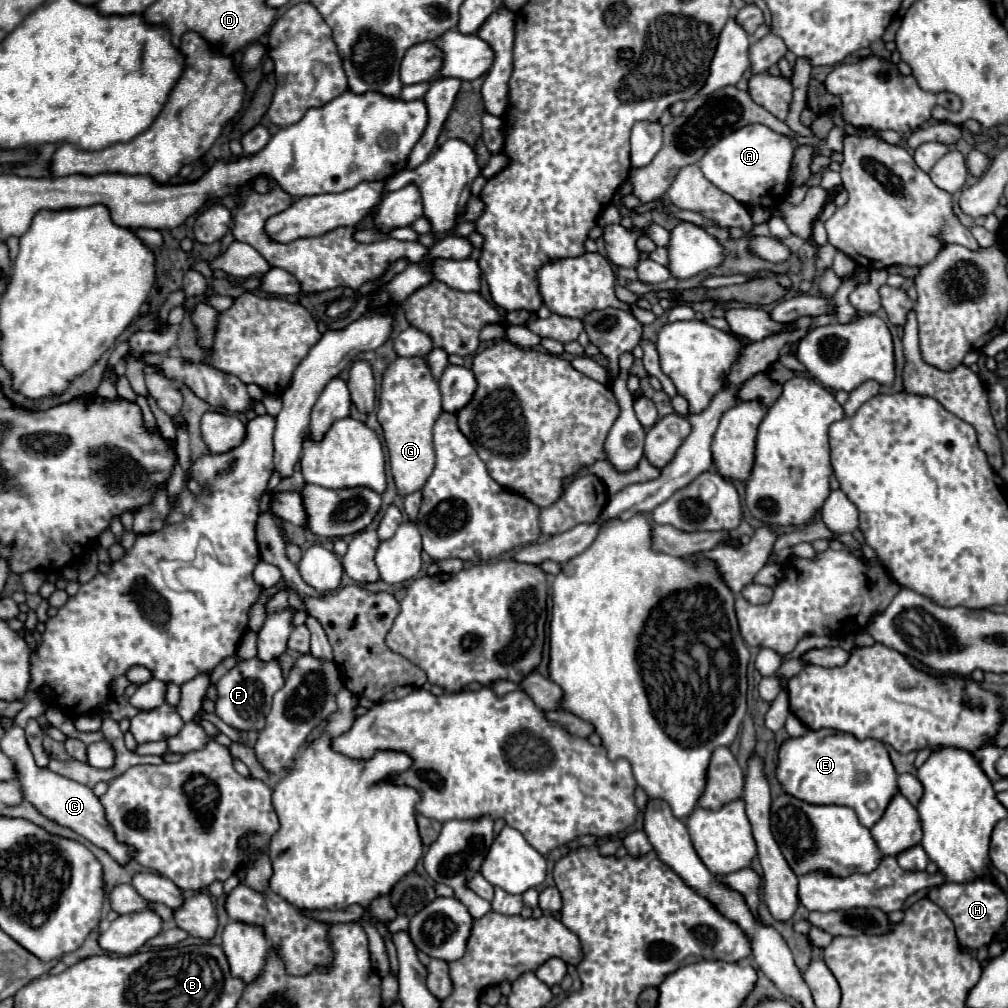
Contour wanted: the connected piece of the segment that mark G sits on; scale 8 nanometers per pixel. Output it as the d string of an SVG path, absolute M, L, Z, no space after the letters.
M398 357L394 359L382 379L378 423L384 429L384 439L390 453L392 477L398 493L408 495L424 487L426 479L434 469L434 447L432 427L442 413L442 395L438 381L432 377L424 357Z

